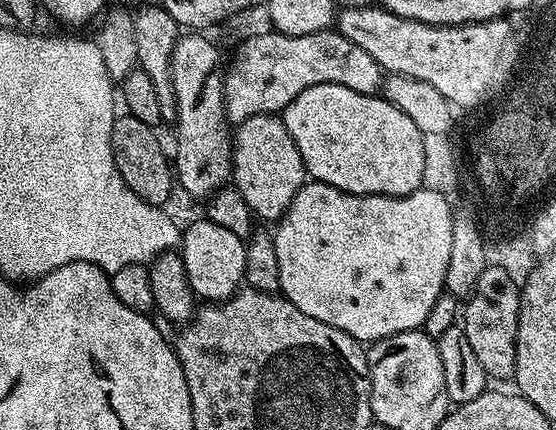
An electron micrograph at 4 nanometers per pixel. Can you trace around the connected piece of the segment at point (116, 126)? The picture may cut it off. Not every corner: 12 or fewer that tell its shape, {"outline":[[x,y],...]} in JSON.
{"outline":[[128,113],[112,125],[124,185],[153,207],[175,190],[159,132]]}

